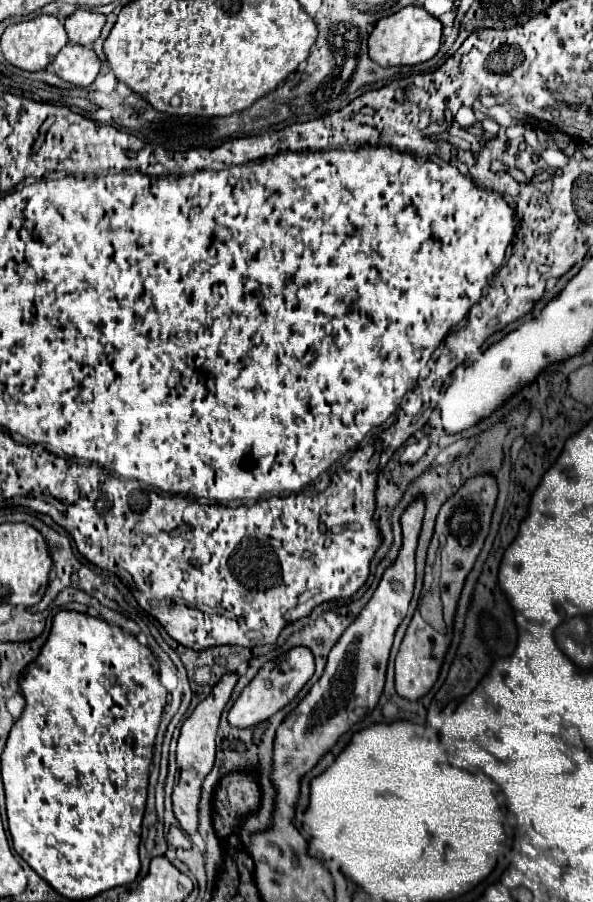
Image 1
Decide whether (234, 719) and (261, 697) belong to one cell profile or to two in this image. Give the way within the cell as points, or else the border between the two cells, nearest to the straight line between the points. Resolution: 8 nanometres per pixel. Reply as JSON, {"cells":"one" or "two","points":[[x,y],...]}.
{"cells":"one","points":[[246,708]]}

